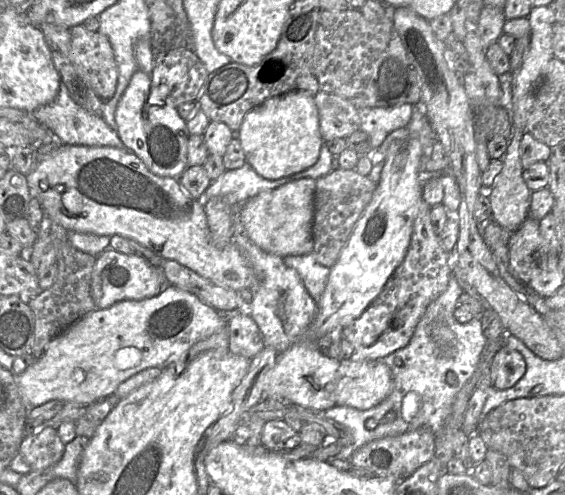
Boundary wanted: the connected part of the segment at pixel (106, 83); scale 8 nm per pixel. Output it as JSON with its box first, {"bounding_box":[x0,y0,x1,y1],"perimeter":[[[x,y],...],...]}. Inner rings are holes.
{"bounding_box":[70,24,118,101],"perimeter":[[[82,24],[70,28],[71,60],[85,73],[93,90],[104,101],[110,99],[118,80],[118,67],[108,38],[84,28]]]}

